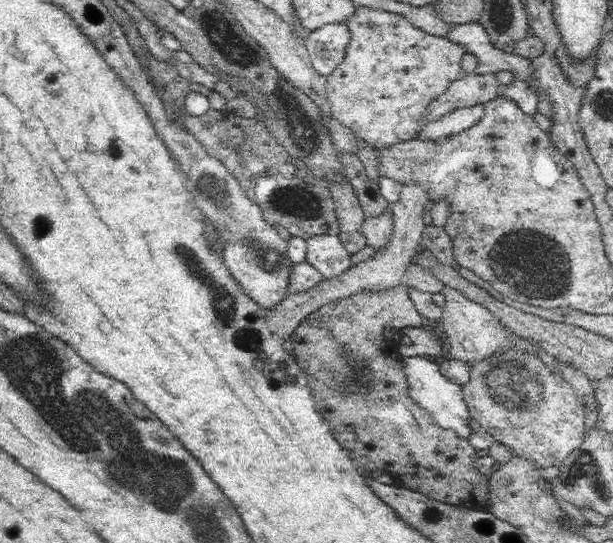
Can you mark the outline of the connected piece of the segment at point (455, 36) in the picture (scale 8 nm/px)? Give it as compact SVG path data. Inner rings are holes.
M479 21L453 25L447 33L447 38L465 45L469 53L475 54L478 74L511 71L515 79L524 80L526 83L530 80L531 60L512 52L506 54L504 51L498 51Z

